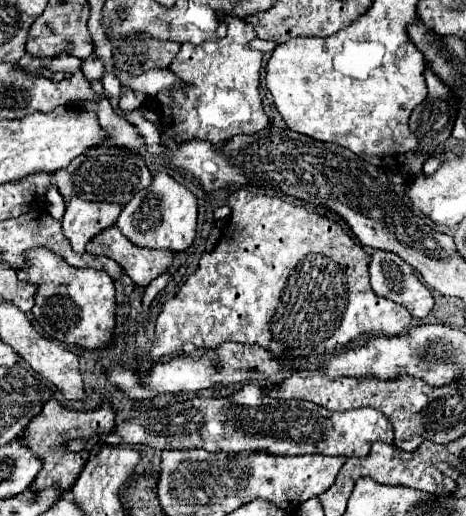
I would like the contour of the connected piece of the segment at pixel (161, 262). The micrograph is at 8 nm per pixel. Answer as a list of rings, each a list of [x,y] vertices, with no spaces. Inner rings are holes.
[[[110,227],[96,235],[88,247],[86,253],[90,255],[106,255],[114,261],[118,261],[126,275],[138,285],[146,287],[152,279],[160,277],[166,273],[174,261],[174,255],[170,251],[156,251],[156,249],[146,249],[146,247],[136,247],[132,245],[120,231],[118,227]]]

